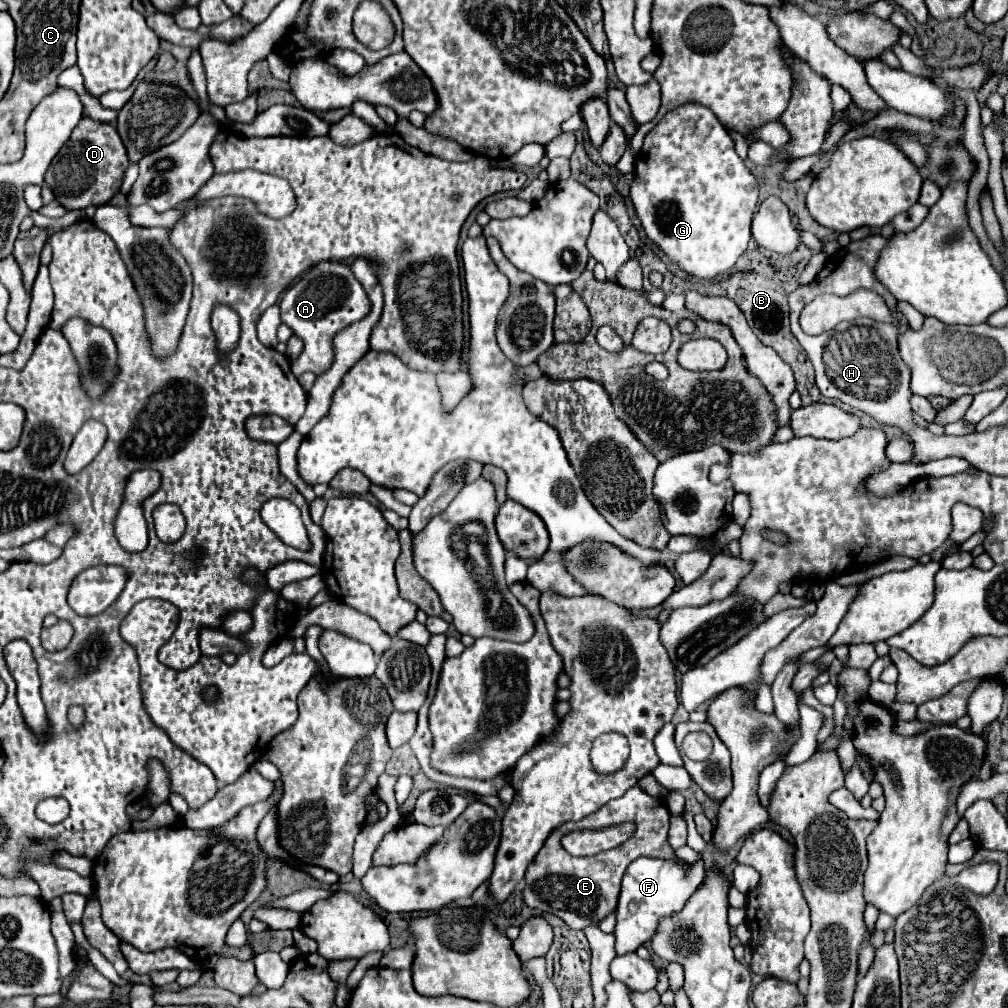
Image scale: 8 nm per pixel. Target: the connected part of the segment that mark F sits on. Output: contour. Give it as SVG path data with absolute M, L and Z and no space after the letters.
M699 856L697 862L675 862L675 860L661 860L661 858L637 858L629 864L621 894L617 902L617 924L615 924L615 952L629 954L635 952L643 942L647 942L661 916L669 916L679 912L687 898L701 886L705 876L703 858Z

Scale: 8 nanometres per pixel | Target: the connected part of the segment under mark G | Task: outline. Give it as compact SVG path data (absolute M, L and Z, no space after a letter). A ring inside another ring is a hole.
M689 102L667 112L645 136L639 162L635 160L635 180L631 200L641 218L645 234L685 272L713 280L731 270L751 240L751 218L755 214L759 186L745 162L737 156L733 138L717 116L703 104Z

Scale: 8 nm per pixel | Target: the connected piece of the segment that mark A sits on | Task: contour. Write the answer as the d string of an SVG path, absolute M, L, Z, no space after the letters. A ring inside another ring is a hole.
M323 260L307 270L289 290L285 290L279 306L283 324L287 324L293 334L305 342L305 350L291 364L295 376L301 376L303 372L313 372L319 376L329 370L333 362L333 336L349 324L365 318L371 308L369 296L361 282L353 276L351 266L337 260ZM329 298L335 298L335 302Z

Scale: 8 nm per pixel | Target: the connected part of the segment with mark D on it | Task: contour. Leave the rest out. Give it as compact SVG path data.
M83 118L75 126L71 138L63 144L61 152L53 158L45 176L45 184L53 190L55 200L61 202L67 210L103 206L121 190L127 166L129 158L117 134L117 128L107 122L95 122L91 118Z

